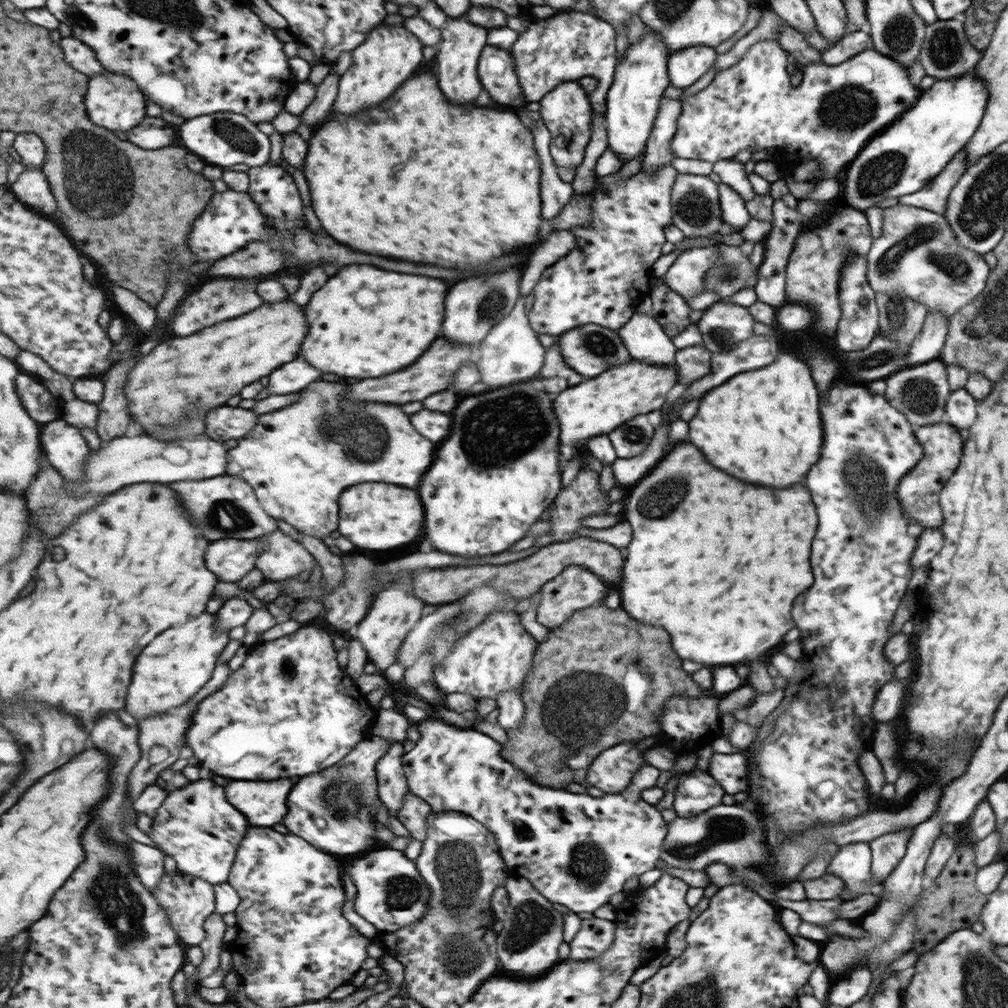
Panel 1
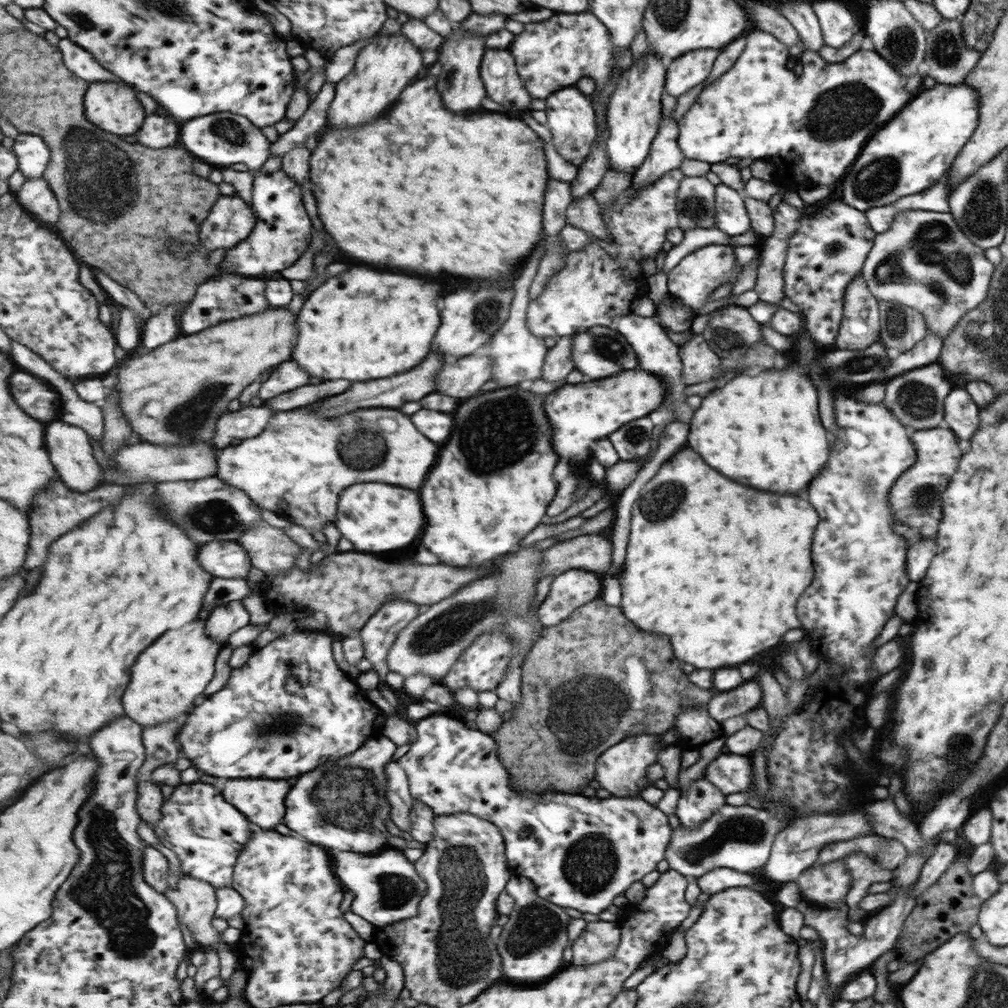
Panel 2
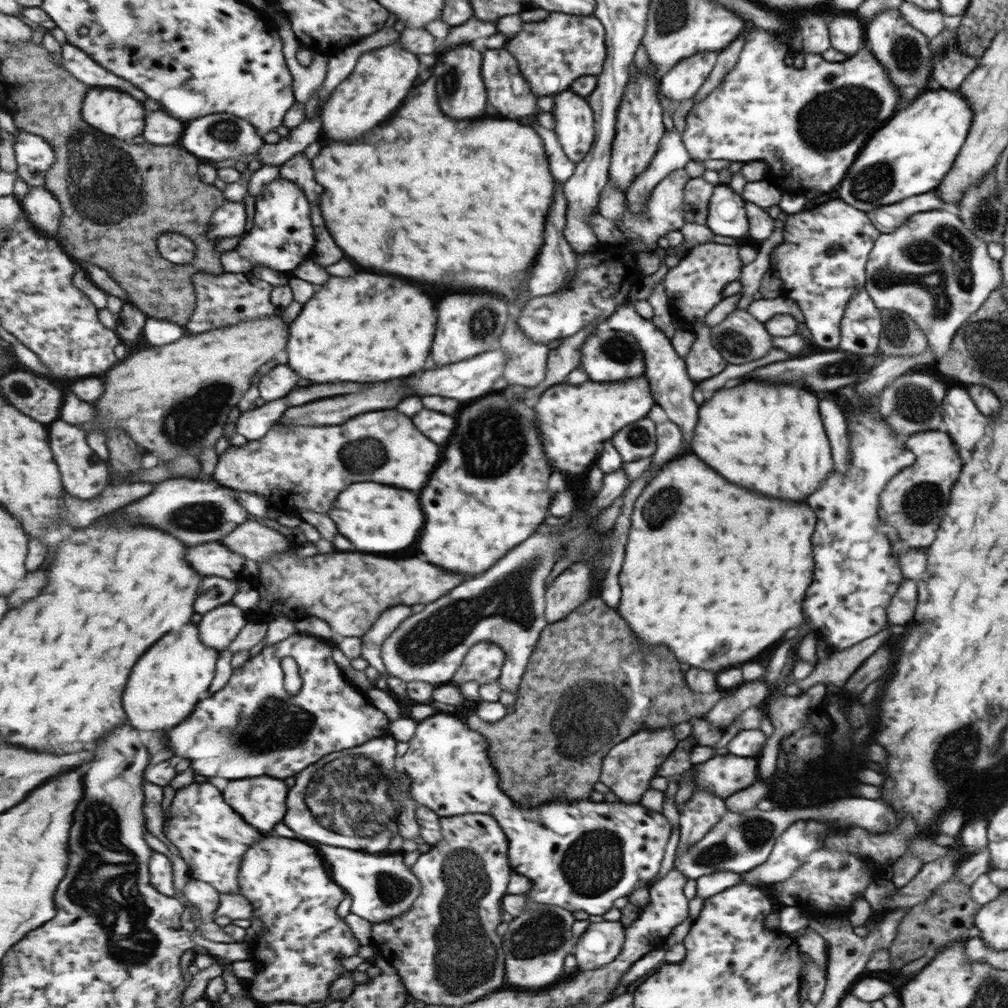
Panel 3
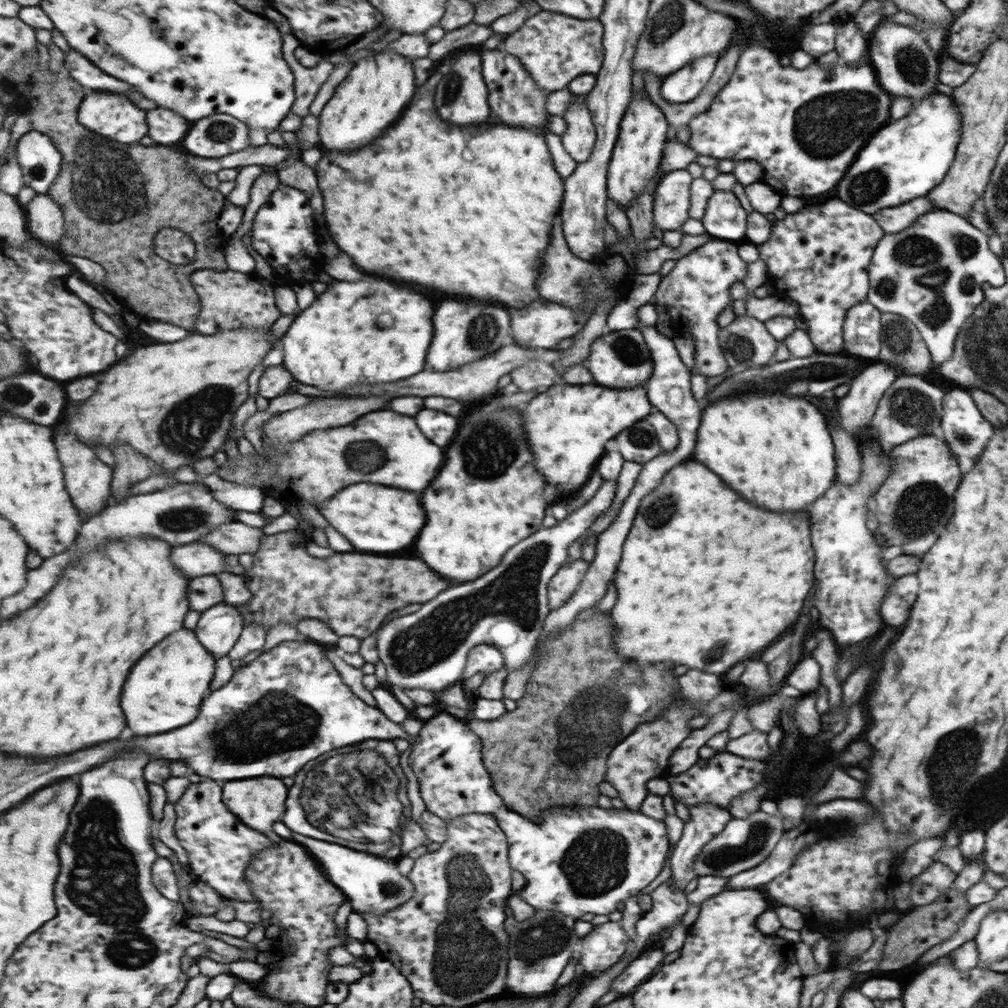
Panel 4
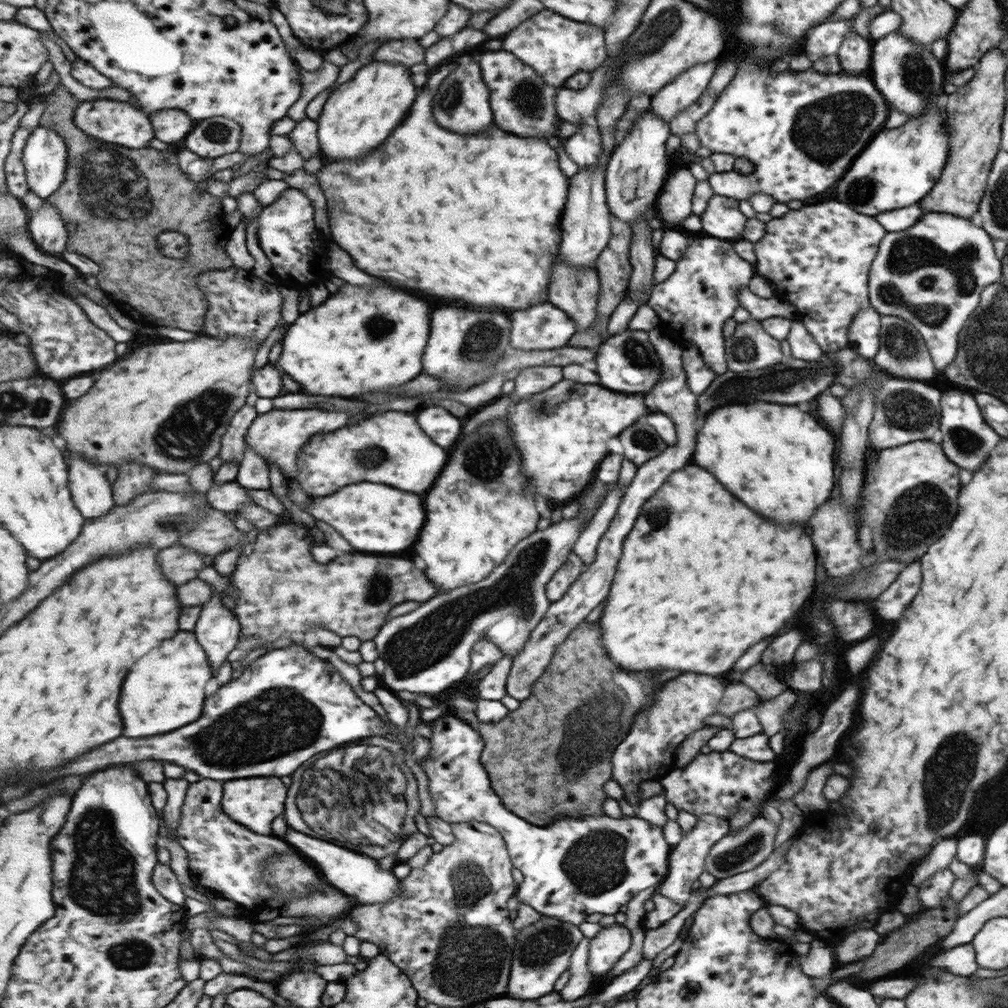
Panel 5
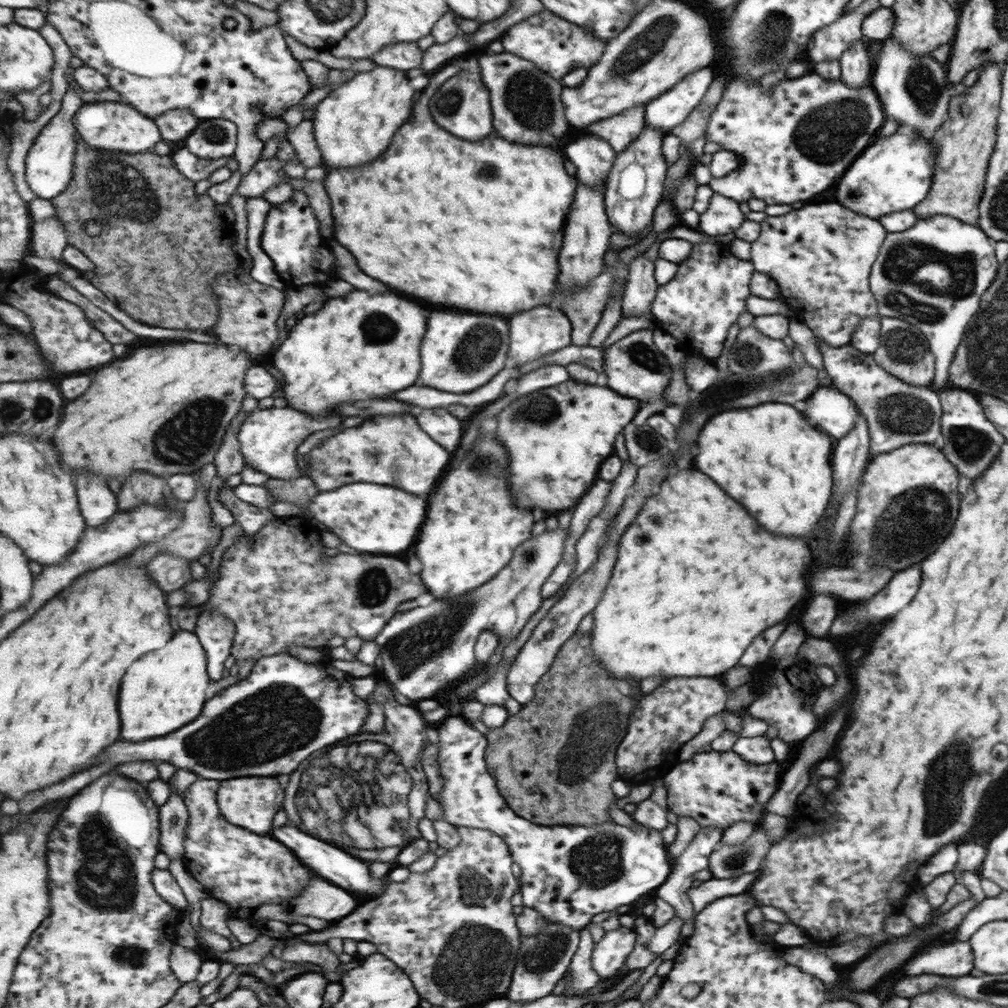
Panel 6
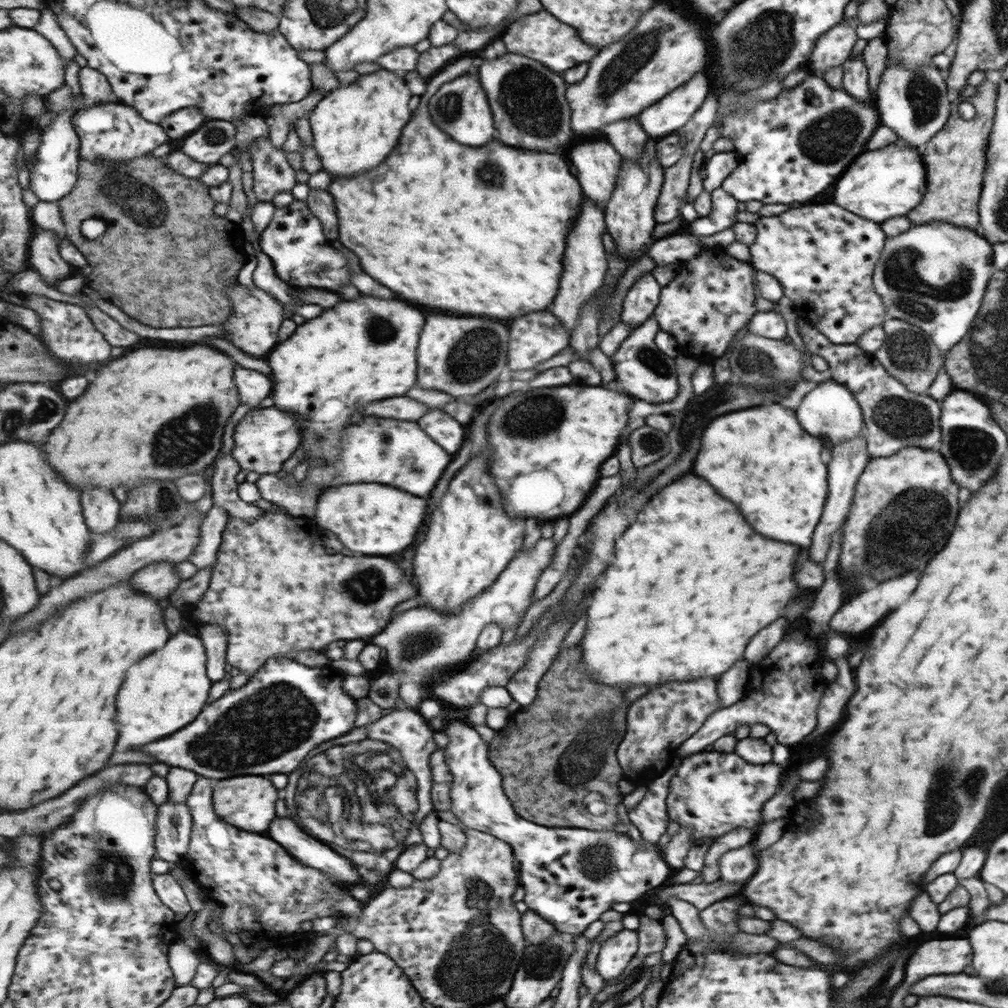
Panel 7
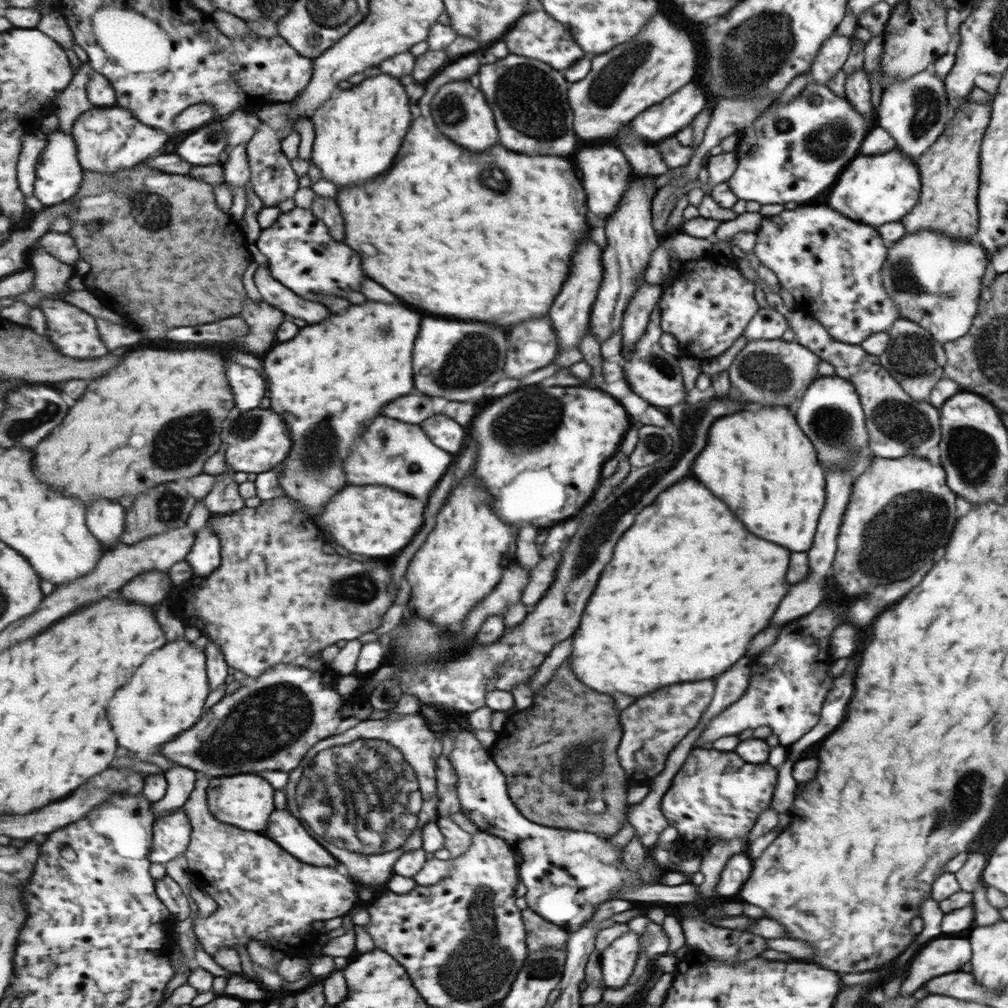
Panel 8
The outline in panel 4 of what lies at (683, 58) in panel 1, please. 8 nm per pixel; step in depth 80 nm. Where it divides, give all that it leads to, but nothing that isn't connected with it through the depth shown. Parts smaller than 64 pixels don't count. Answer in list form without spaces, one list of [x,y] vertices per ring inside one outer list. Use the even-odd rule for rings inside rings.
[[[705,55],[661,79],[660,97],[667,101],[667,104],[675,105],[693,100],[711,78],[717,59],[715,55]]]

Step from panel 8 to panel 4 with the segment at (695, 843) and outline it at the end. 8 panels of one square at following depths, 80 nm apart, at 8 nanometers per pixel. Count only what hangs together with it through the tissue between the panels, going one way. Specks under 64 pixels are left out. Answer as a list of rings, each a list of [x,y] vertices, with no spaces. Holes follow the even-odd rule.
[[[723,750],[708,759],[698,758],[685,772],[667,776],[665,780],[674,800],[679,800],[686,807],[695,806],[697,803],[711,803],[727,809],[732,798],[746,793],[761,782],[764,777],[763,770],[767,772],[764,761],[746,759]]]

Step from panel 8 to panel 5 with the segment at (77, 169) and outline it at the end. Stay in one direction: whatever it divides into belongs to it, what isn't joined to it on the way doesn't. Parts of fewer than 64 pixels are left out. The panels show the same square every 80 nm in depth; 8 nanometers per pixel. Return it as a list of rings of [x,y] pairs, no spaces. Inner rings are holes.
[[[37,126],[24,148],[23,162],[30,190],[47,200],[67,178],[67,143],[57,131]]]

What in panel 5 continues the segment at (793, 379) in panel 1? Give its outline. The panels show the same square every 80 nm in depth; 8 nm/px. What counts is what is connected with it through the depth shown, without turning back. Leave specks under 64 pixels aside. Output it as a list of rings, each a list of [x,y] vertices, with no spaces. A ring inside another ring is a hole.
[[[749,402],[715,408],[703,418],[703,426],[697,432],[695,440],[695,464],[709,468],[733,496],[745,500],[753,512],[761,512],[767,520],[779,524],[805,524],[811,512],[829,497],[833,490],[833,438],[821,424],[801,412],[797,406],[775,404],[775,402]]]

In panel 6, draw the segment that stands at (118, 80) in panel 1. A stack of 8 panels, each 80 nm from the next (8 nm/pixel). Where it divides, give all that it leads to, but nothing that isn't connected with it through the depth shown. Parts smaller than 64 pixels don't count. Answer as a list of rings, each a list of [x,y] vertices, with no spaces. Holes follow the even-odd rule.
[[[100,101],[87,103],[75,114],[73,123],[77,132],[82,136],[85,144],[98,151],[121,150],[121,152],[147,152],[151,150],[157,142],[161,142],[161,132],[157,124],[143,116],[139,110],[135,110],[132,105],[121,104],[117,101]]]

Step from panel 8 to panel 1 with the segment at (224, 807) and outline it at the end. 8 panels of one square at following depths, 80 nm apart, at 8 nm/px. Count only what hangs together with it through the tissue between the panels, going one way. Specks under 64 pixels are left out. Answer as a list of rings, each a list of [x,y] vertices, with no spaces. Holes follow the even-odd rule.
[[[235,780],[227,786],[229,792],[229,802],[233,800],[233,804],[237,804],[237,808],[249,816],[249,822],[255,826],[275,826],[279,822],[283,822],[283,818],[287,816],[287,798],[293,790],[293,782],[291,780],[271,780],[269,784],[265,780]]]

